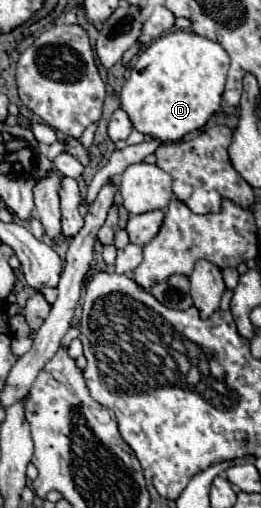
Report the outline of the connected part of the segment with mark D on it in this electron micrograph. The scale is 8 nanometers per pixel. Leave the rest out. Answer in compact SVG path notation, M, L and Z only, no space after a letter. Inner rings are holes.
M187 31L167 33L151 41L139 53L121 89L121 109L129 115L133 129L143 135L161 141L177 141L201 129L219 109L227 69L229 55L219 43Z

